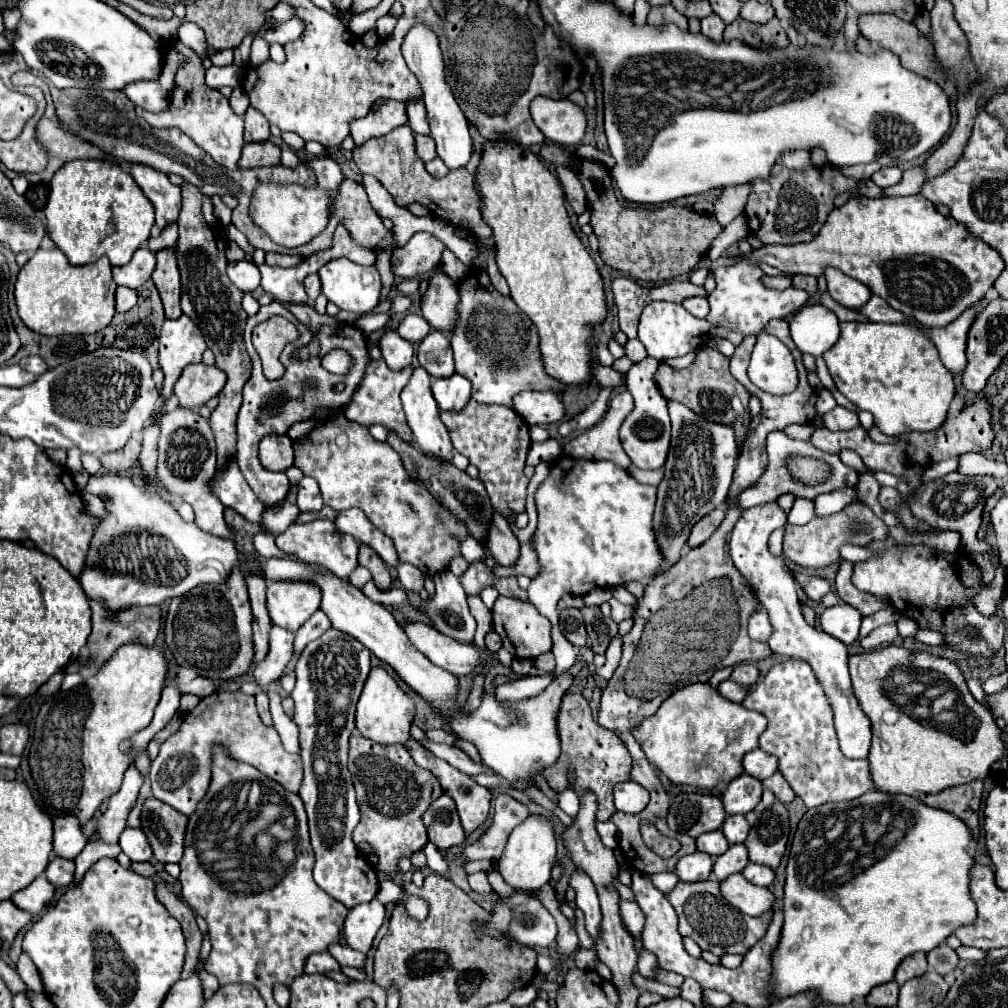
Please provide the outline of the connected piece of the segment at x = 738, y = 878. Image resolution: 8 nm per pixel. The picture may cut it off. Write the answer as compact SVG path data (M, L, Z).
M734 873L726 877L720 883L720 893L730 905L734 905L736 909L740 909L750 917L758 917L764 911L772 909L774 905L774 895L770 893L770 889L752 885L742 877L742 873Z

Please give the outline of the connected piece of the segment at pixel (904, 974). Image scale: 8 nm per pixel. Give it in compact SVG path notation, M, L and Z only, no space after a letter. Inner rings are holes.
M914 953L912 957L906 957L898 969L896 969L896 983L898 985L904 985L906 981L914 979L914 977L920 977L924 971L928 969L928 963L926 963L926 955L924 953Z

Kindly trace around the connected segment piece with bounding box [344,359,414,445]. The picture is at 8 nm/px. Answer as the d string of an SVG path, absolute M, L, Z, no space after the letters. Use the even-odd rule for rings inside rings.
M384 359L370 361L368 367L366 367L366 375L364 375L362 383L354 391L354 395L348 401L348 405L344 407L344 415L350 421L356 421L356 423L360 423L364 427L382 425L388 431L396 433L408 445L414 445L414 437L412 437L412 431L408 429L406 417L404 417L404 411L402 411L402 403L400 403L400 393L406 387L410 375L412 375L412 365L410 367L404 367L402 371L392 371L392 369L388 369L388 365L386 365Z

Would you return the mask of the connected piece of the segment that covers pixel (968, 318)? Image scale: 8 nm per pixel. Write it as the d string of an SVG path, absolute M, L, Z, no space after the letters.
M982 299L980 303L976 303L972 309L964 311L956 321L952 321L946 327L940 327L940 329L924 329L924 327L920 327L934 341L934 345L940 351L942 363L952 373L962 373L964 367L966 367L966 335L968 335L968 327L972 325L976 313L982 311L986 303L988 303L988 299Z

